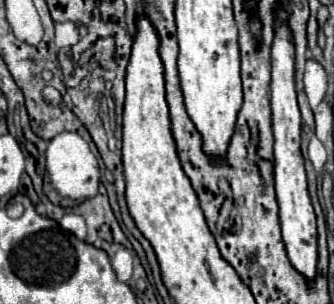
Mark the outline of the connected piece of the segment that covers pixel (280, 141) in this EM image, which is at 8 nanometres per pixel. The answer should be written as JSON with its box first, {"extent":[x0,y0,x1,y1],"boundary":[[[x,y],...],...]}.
{"extent":[272,22,318,280],"boundary":[[[282,22],[276,28],[274,44],[272,44],[272,124],[274,124],[274,176],[276,176],[276,200],[278,200],[278,216],[282,228],[282,240],[288,252],[290,264],[308,280],[316,278],[316,262],[318,262],[318,234],[316,234],[316,214],[308,196],[306,186],[306,170],[304,158],[300,154],[300,110],[296,104],[294,90],[294,46],[292,36],[286,24]]]}

